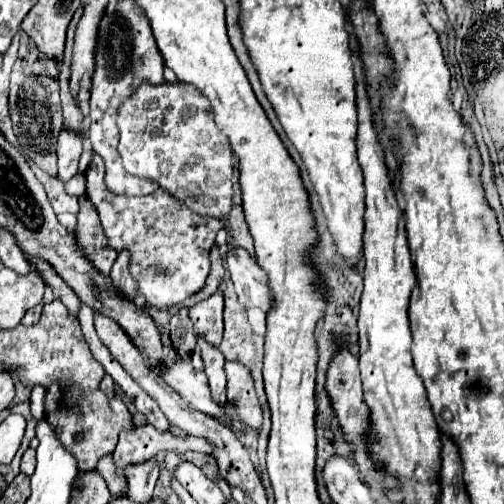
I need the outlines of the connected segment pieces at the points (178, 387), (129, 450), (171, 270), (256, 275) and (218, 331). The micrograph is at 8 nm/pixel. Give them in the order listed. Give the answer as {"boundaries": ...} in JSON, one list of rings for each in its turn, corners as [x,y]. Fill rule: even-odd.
{"boundaries":[[[[178,361],[170,367],[162,367],[160,369],[160,377],[184,399],[188,401],[194,409],[222,421],[224,425],[232,425],[232,417],[218,407],[212,401],[212,393],[208,389],[208,381],[206,381],[206,373],[196,371],[192,367],[192,363],[186,361]]],[[[142,425],[142,427],[132,427],[126,429],[118,441],[116,453],[114,453],[114,463],[118,469],[124,469],[126,465],[132,463],[142,463],[150,457],[154,457],[158,451],[200,451],[206,455],[214,453],[214,447],[208,439],[200,437],[176,437],[170,431],[158,431],[152,425]]],[[[94,155],[86,169],[86,195],[98,209],[110,247],[114,247],[116,251],[122,251],[124,247],[130,249],[130,273],[134,275],[138,289],[144,293],[146,303],[162,309],[198,293],[210,269],[210,261],[206,263],[204,259],[206,255],[210,259],[214,237],[222,229],[218,219],[194,215],[164,189],[158,189],[144,197],[116,195],[104,185],[104,171],[104,159],[100,155]]],[[[232,247],[226,255],[226,263],[232,275],[232,283],[238,295],[238,301],[244,309],[258,307],[264,315],[274,305],[272,289],[268,287],[268,275],[262,271],[252,255],[248,255],[244,249]]],[[[218,289],[208,299],[200,301],[190,309],[190,319],[194,319],[196,335],[206,337],[206,341],[212,345],[220,345],[222,341],[222,329],[224,329],[222,311],[224,311],[222,289]]]]}

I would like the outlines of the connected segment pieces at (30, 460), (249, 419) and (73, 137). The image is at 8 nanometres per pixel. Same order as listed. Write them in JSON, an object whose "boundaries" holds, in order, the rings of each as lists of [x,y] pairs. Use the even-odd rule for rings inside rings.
{"boundaries":[[[[28,449],[22,457],[22,465],[20,465],[20,471],[28,477],[34,475],[34,449]]],[[[226,361],[226,375],[228,375],[228,401],[236,405],[240,419],[258,429],[262,425],[262,405],[254,391],[254,381],[250,371],[238,361]]],[[[62,129],[58,137],[58,179],[68,181],[78,171],[78,159],[82,155],[82,133]]]]}

